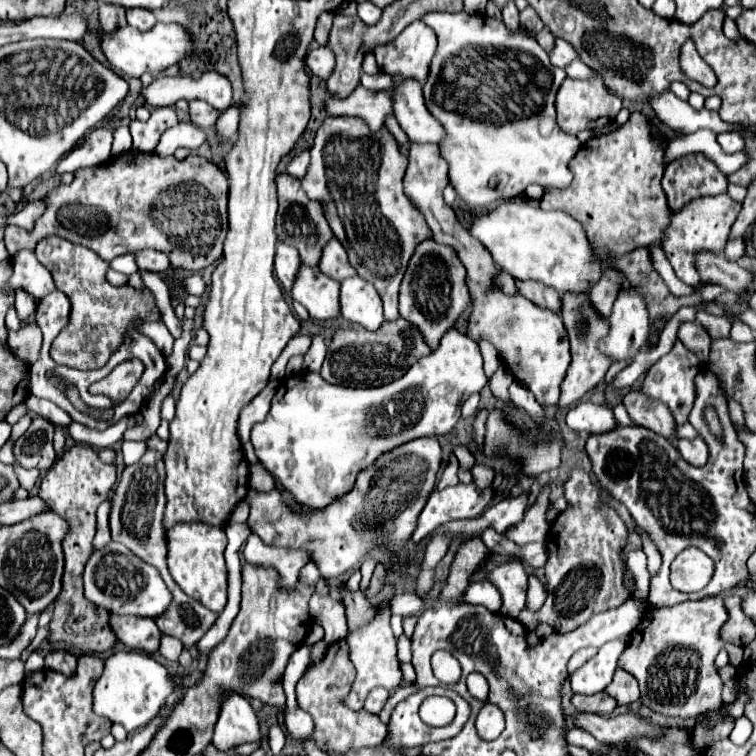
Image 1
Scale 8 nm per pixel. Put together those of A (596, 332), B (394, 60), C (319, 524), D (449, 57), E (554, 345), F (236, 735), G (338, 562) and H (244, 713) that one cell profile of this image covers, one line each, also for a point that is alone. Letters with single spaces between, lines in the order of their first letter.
A
B
C G
D
E
F H

